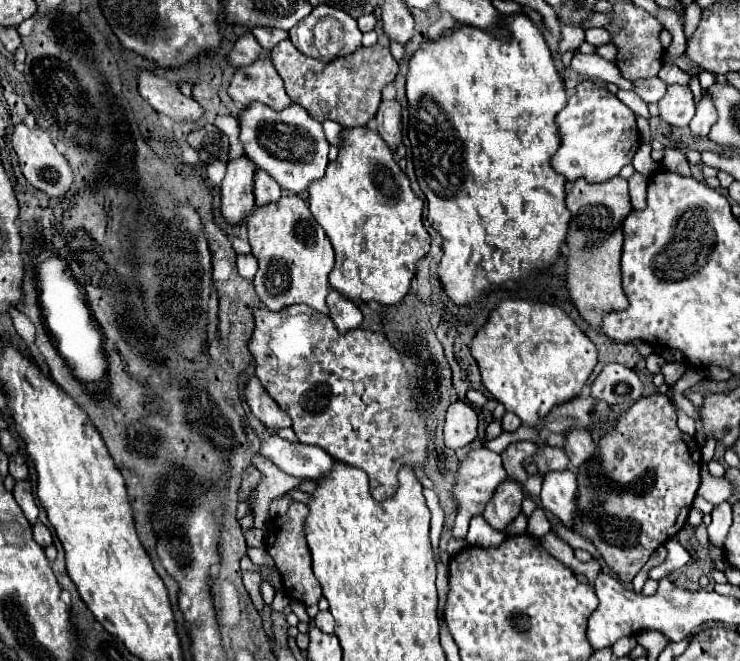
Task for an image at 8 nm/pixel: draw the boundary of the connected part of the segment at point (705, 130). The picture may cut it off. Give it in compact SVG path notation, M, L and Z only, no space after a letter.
M697 108L697 114L693 116L689 128L693 130L693 134L707 136L715 122L717 122L717 110L715 108Z

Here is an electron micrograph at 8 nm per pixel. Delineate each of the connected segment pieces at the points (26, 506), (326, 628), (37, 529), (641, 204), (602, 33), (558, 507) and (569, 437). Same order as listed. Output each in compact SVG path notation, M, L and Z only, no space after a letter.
M27 480L15 484L13 496L15 496L19 508L23 510L23 514L27 516L27 520L33 524L37 520L37 516L39 516L39 508L35 504L35 498L33 498L33 492L31 492L31 484Z
M327 610L327 612L319 612L319 614L315 616L315 620L313 620L313 622L315 622L315 626L317 626L317 628L321 628L323 632L329 632L329 634L333 632L335 620L333 620L333 616L329 614L329 610Z
M37 522L37 524L33 526L33 538L35 538L35 542L37 542L41 548L47 548L47 546L53 544L49 528L47 528L45 524L41 524L41 522Z
M633 174L629 182L631 188L631 204L635 210L645 210L647 208L647 178L641 174Z
M590 28L585 30L585 40L593 46L603 46L611 42L611 34L604 28Z
M571 470L547 472L543 476L541 504L545 510L553 512L565 526L571 526L575 512L575 496L577 496L577 480Z
M569 430L565 432L565 444L563 444L563 450L565 454L569 456L571 460L571 466L573 468L579 468L581 462L585 462L593 450L595 450L595 442L591 438L591 434L587 430Z

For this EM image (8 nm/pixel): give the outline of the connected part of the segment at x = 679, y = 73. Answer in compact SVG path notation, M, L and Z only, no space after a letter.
M665 64L657 74L665 84L689 84L689 74L675 64Z

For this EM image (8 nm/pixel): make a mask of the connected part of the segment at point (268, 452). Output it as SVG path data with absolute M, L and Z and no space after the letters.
M277 434L263 440L259 454L271 460L285 474L301 480L317 480L327 474L333 464L333 458L325 450L301 442L289 442Z

